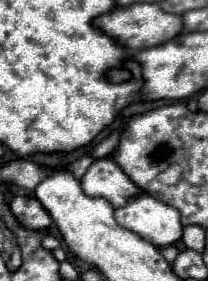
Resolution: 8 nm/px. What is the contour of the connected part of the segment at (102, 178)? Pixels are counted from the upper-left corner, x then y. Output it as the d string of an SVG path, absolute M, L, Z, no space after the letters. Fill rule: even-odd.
M96 159L82 177L82 189L90 197L104 197L114 207L124 207L142 189L112 159Z

